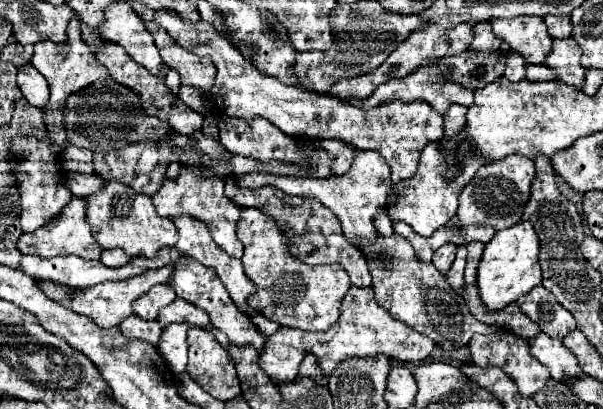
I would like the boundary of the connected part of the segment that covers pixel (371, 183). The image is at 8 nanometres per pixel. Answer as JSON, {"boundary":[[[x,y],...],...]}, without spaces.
{"boundary":[[[367,150],[355,156],[355,162],[351,168],[337,178],[325,178],[325,180],[315,180],[315,178],[295,178],[295,176],[279,176],[279,174],[263,174],[263,172],[253,172],[239,176],[239,184],[247,188],[259,188],[259,186],[275,186],[287,194],[295,194],[301,198],[315,198],[323,206],[327,206],[339,220],[343,234],[347,242],[353,246],[361,248],[365,240],[375,242],[379,238],[379,232],[375,230],[375,214],[385,210],[387,196],[391,192],[391,168],[387,166],[385,158],[379,156],[375,150]]]}

